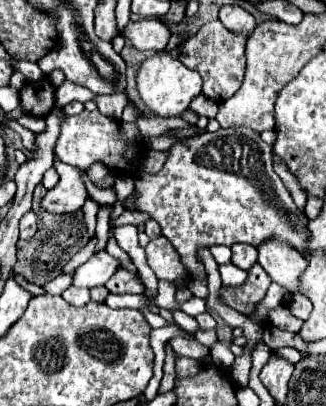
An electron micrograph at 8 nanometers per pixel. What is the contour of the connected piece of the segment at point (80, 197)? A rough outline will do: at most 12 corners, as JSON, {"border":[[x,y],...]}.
{"border":[[55,159],[59,183],[41,205],[51,213],[79,211],[87,199],[85,171]]}

